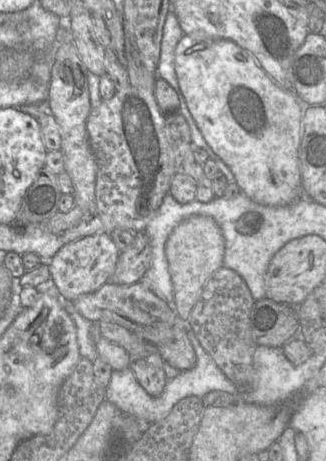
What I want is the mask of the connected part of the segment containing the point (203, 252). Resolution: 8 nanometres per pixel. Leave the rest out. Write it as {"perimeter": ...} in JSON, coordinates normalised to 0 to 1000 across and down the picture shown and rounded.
{"perimeter":[[[589,469],[558,479],[521,508],[506,538],[531,616],[531,668],[577,696],[623,625],[666,584],[684,577],[690,523],[678,495],[644,469]]]}

